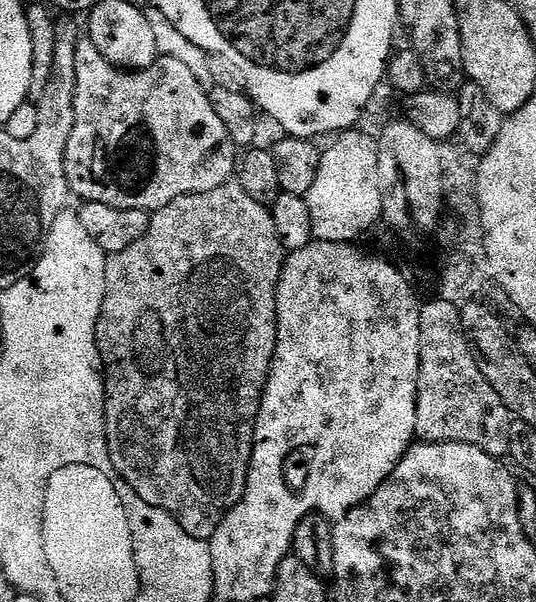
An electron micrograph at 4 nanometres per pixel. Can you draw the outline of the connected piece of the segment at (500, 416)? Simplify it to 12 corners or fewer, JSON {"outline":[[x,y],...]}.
{"outline":[[460,307],[420,309],[419,442],[502,459],[513,419]]}

